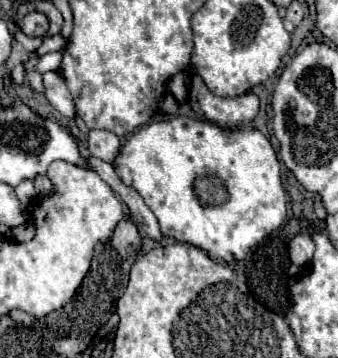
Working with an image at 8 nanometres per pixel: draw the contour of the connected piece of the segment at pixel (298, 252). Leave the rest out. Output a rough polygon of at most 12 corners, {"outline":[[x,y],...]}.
{"outline":[[298,233],[288,243],[288,257],[306,265],[316,243],[310,233]]}

